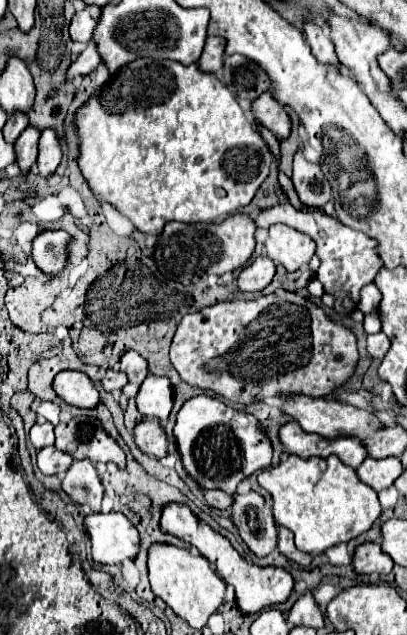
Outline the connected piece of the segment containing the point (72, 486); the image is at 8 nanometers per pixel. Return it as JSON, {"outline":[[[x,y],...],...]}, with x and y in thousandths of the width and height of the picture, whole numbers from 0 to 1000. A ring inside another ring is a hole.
{"outline":[[[182,724],[152,756],[152,775],[192,794],[211,794],[226,806],[246,806],[256,765],[221,724]]]}

